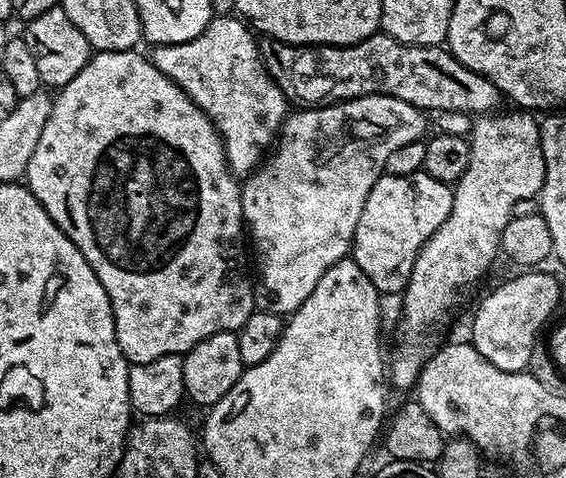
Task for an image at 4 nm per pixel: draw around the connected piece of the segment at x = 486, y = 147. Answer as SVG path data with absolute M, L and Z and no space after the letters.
M511 110L498 114L483 114L471 128L471 136L467 140L467 165L465 174L453 186L451 197L453 206L449 210L449 218L441 222L441 226L425 242L425 246L417 254L413 262L411 277L407 279L407 287L401 293L403 310L397 326L397 342L393 356L387 364L387 376L399 390L410 391L418 383L420 370L432 355L431 342L437 328L448 318L453 308L459 304L459 291L475 284L500 255L499 239L501 230L509 223L514 204L519 199L536 199L545 182L545 158L539 141L540 121L534 120L527 110Z

